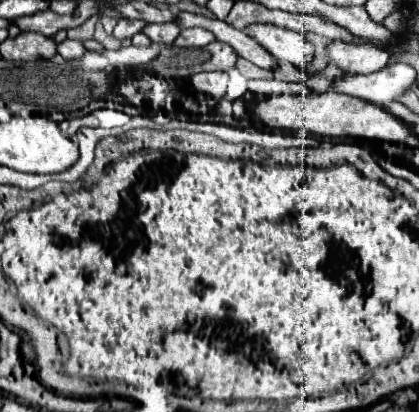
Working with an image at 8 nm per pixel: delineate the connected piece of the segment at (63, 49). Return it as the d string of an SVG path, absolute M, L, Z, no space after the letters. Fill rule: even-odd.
M66 39L66 41L62 41L60 45L58 45L58 53L64 57L64 59L80 59L84 53L86 53L86 49L84 49L84 45L82 45L82 41L72 41L72 39Z

